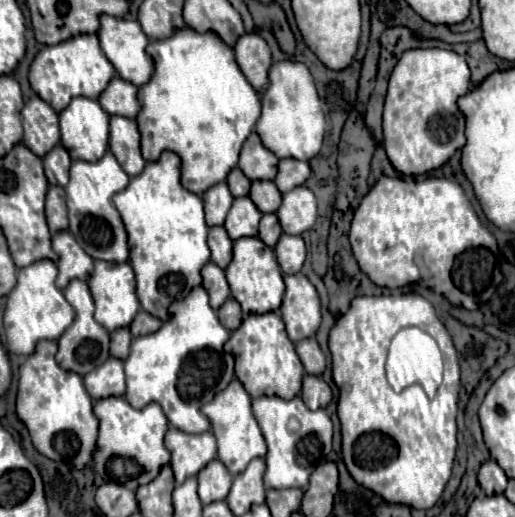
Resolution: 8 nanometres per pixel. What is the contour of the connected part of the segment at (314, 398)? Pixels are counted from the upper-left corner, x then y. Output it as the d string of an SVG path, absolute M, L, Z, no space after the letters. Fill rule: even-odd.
M304 374L300 398L304 398L304 404L306 404L310 410L318 410L318 408L324 408L324 406L330 404L330 400L332 400L332 390L330 390L330 386L328 386L320 376Z

